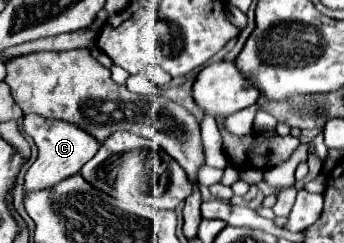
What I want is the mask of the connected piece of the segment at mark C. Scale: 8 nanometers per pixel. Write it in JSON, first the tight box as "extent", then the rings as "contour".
{"extent":[23,114,99,194],"contour":[[[23,114],[23,132],[29,134],[39,148],[37,160],[25,174],[25,194],[53,188],[53,184],[59,184],[61,180],[77,174],[83,164],[91,160],[93,154],[99,150],[99,142],[93,140],[93,136],[89,136],[81,128],[75,128],[75,124],[47,120],[37,114]]]}

